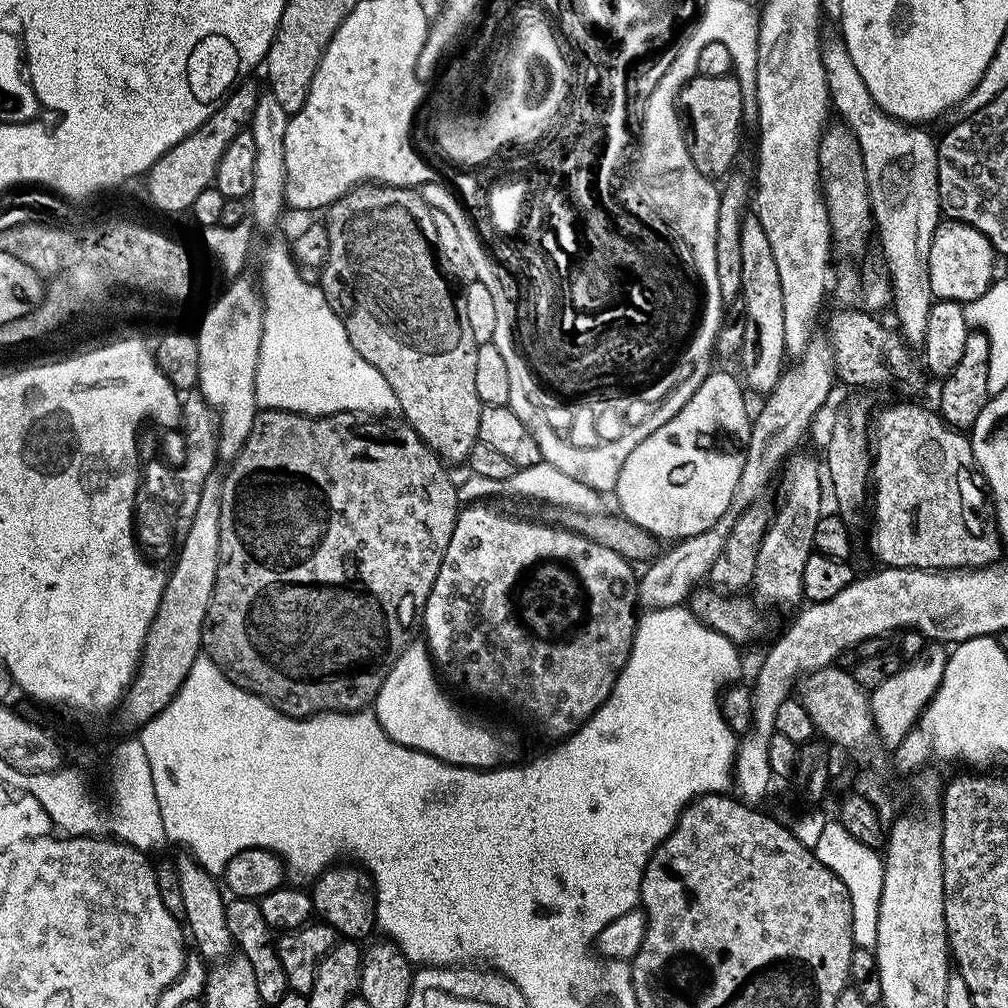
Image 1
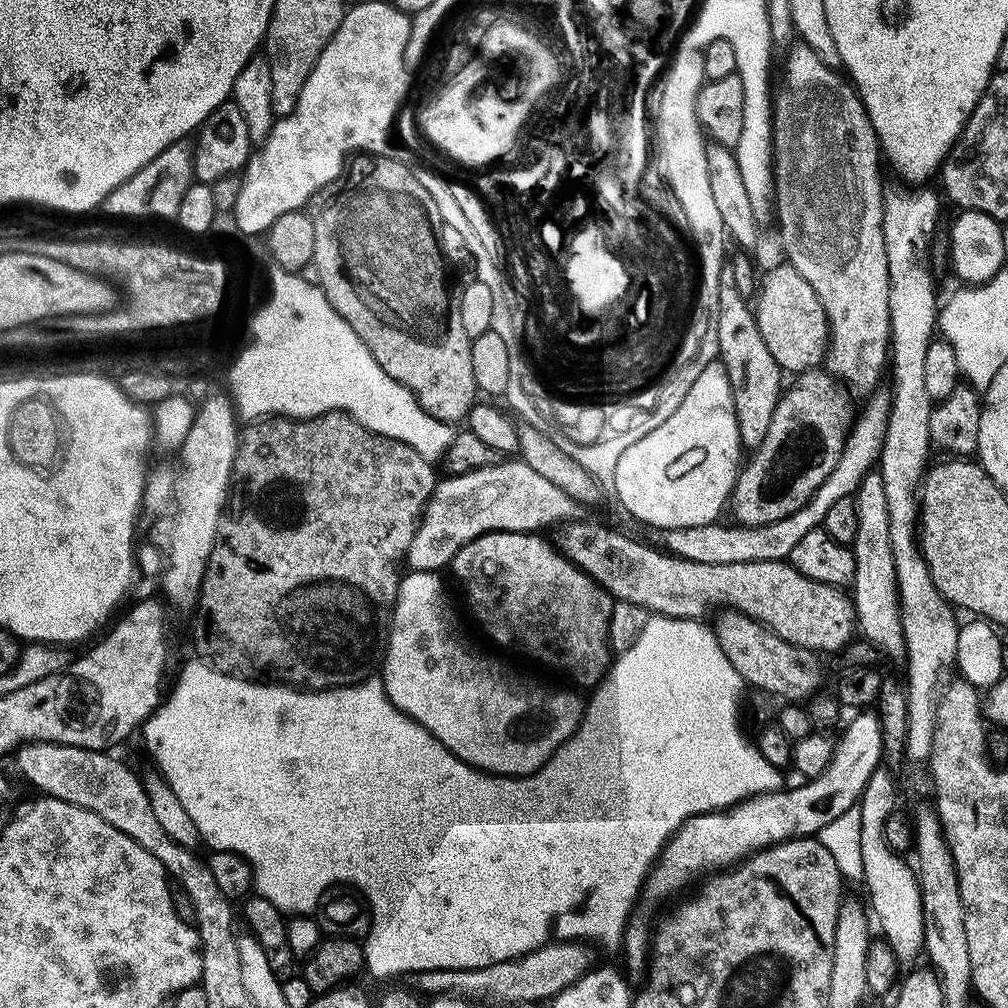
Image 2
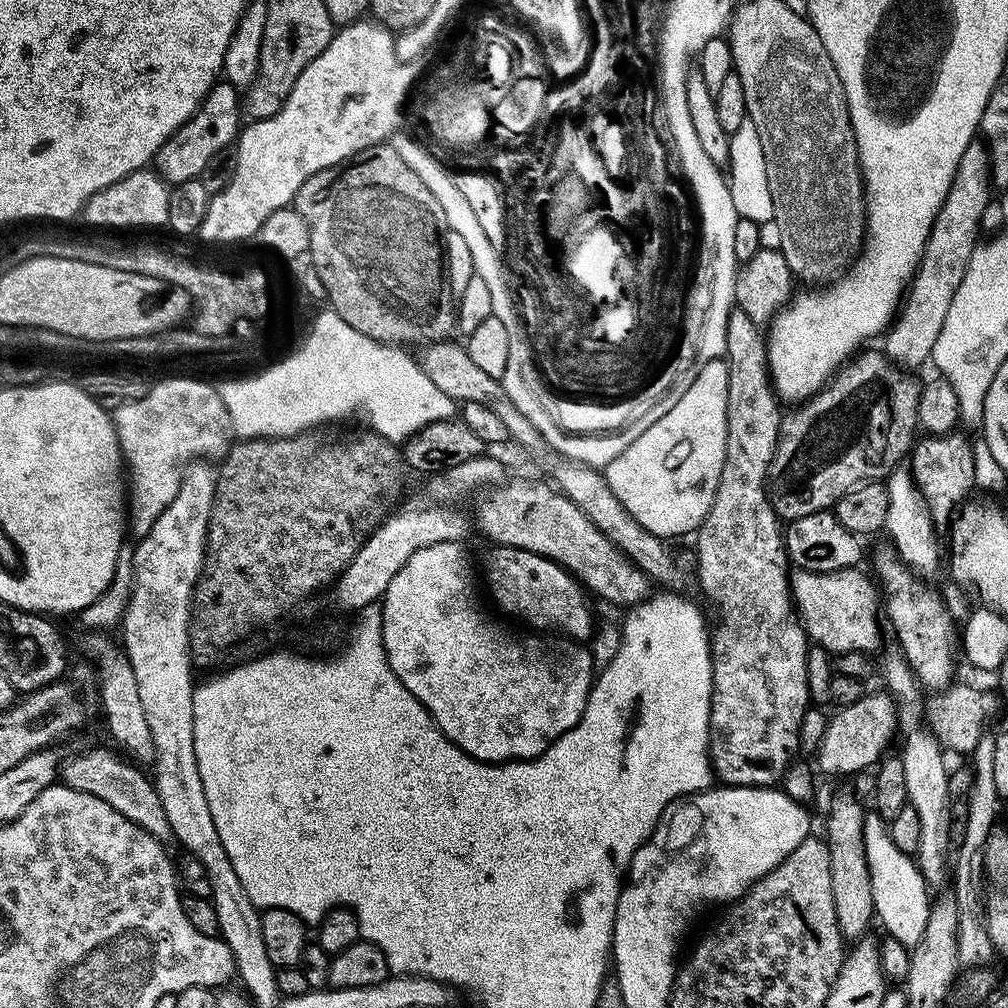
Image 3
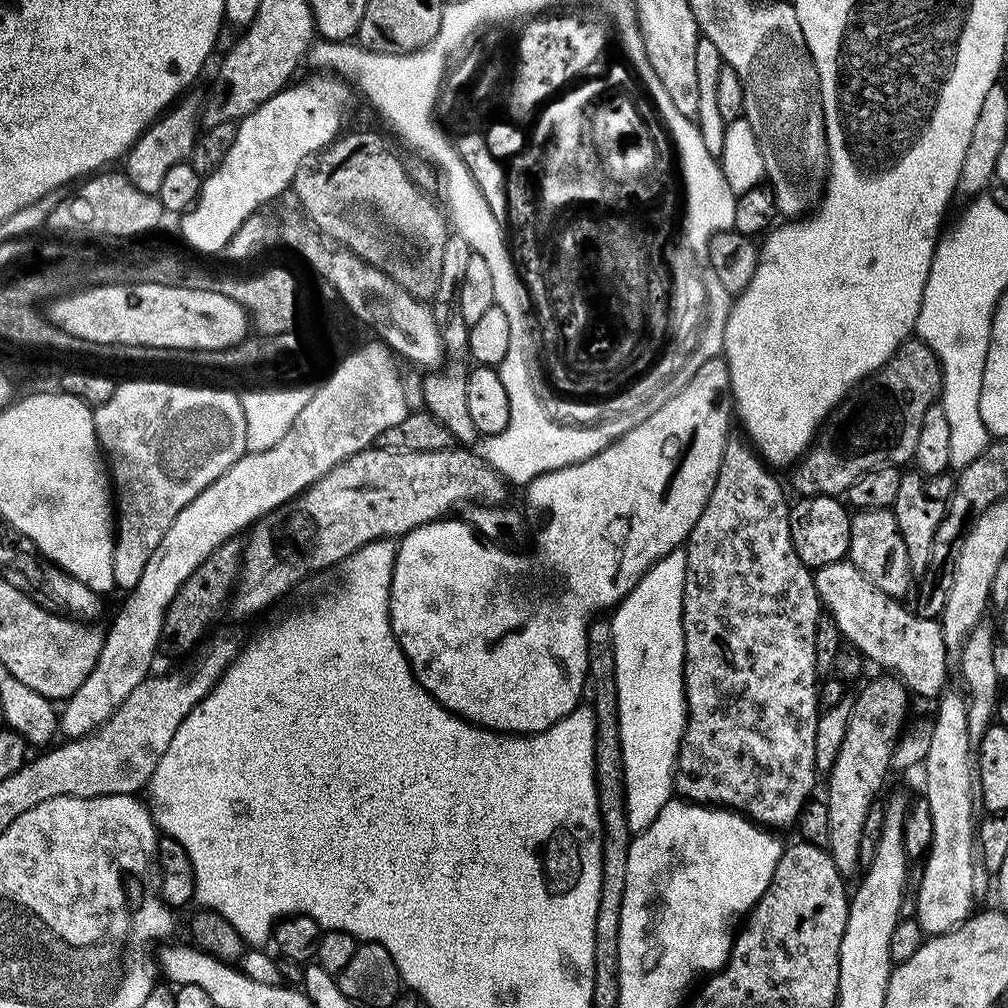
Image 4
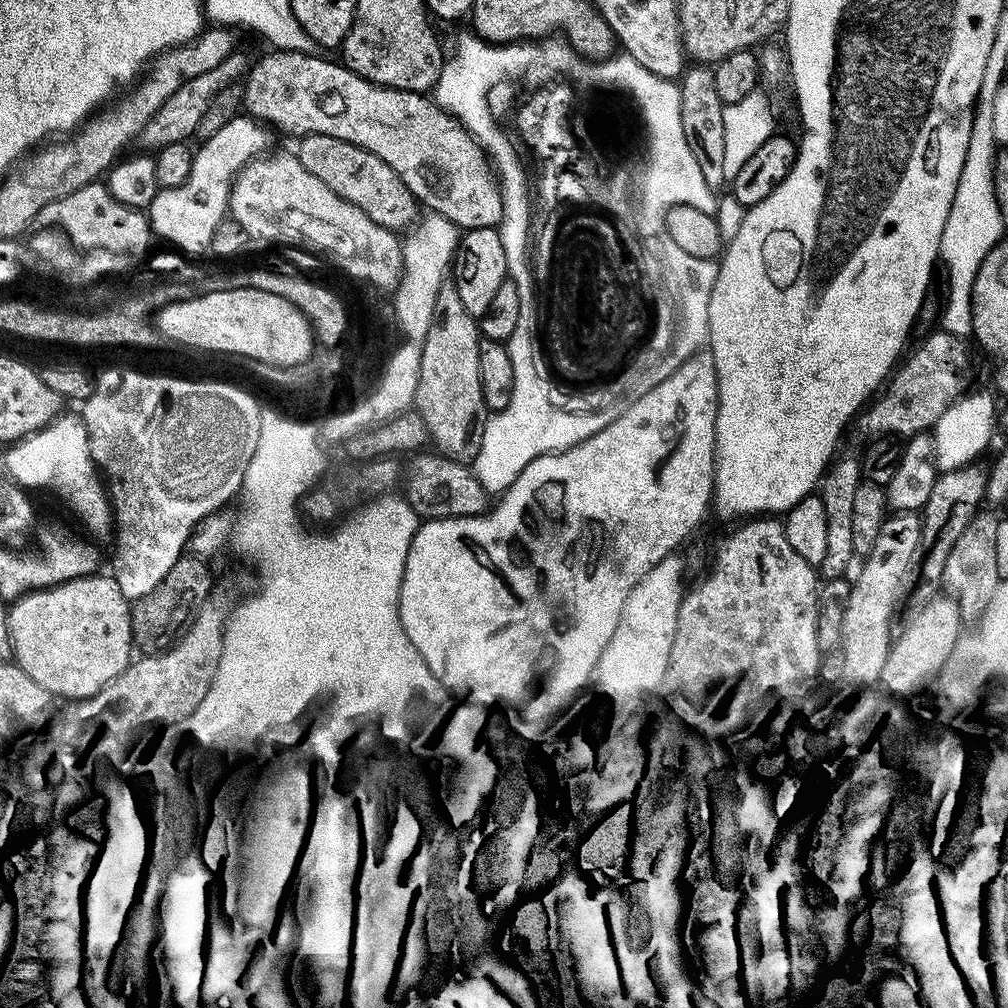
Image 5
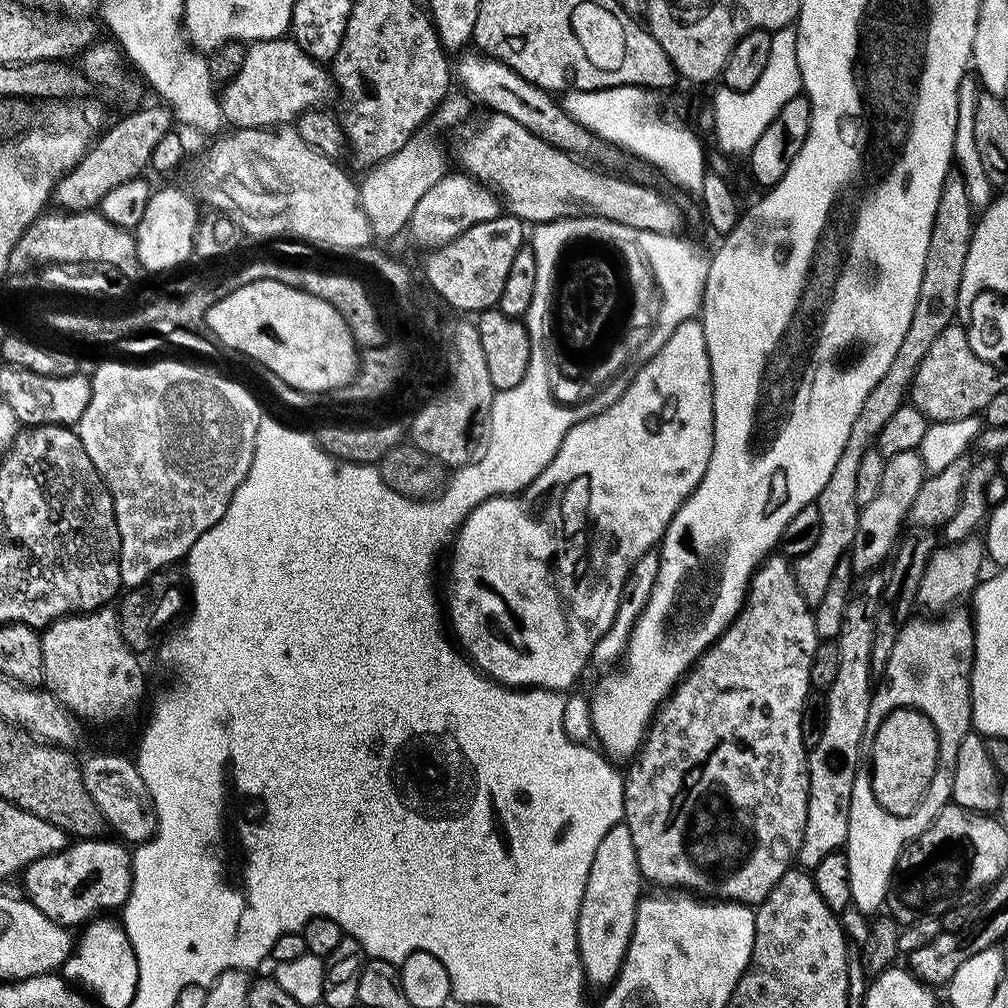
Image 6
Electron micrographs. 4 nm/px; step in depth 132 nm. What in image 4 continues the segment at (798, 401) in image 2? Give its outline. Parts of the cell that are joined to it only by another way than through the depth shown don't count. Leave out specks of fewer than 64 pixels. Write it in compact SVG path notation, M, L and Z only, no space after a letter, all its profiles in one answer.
M909 338L900 345L900 349L884 363L878 372L867 376L856 385L847 398L840 401L820 425L819 433L812 441L807 452L796 461L792 472L792 488L797 497L835 496L843 497L848 488L859 476L883 464L904 466L916 455L918 434L922 430L922 417L932 404L937 403L942 387L940 360L920 340Z

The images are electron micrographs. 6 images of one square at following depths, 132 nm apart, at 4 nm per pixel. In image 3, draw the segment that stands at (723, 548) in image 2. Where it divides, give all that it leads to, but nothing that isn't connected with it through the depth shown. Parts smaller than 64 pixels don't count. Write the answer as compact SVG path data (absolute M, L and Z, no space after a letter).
M973 142L970 146L966 146L962 158L958 158L958 170L954 170L954 178L950 182L946 202L942 202L942 208L938 210L938 216L934 218L934 226L928 235L920 265L913 272L902 297L902 303L883 337L883 340L885 339L882 345L883 351L893 364L905 370L916 370L919 364L929 363L934 342L938 340L938 334L942 332L942 322L946 322L946 310L950 310L950 302L954 302L954 290L962 286L962 274L966 274L966 266L981 239L982 214L985 213L986 204L992 199L994 199L994 185L992 164L988 161L988 149L983 143Z

